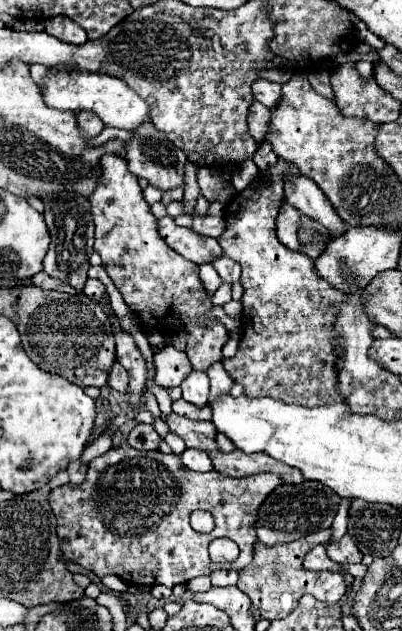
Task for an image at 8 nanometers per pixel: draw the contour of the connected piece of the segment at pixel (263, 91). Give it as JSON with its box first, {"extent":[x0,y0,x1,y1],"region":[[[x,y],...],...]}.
{"extent":[252,79,282,109],"region":[[[258,79],[252,85],[252,91],[254,91],[256,101],[260,101],[266,109],[272,109],[272,107],[276,107],[276,103],[280,103],[282,87],[278,83],[272,83],[272,81],[266,81],[266,79]]]}

